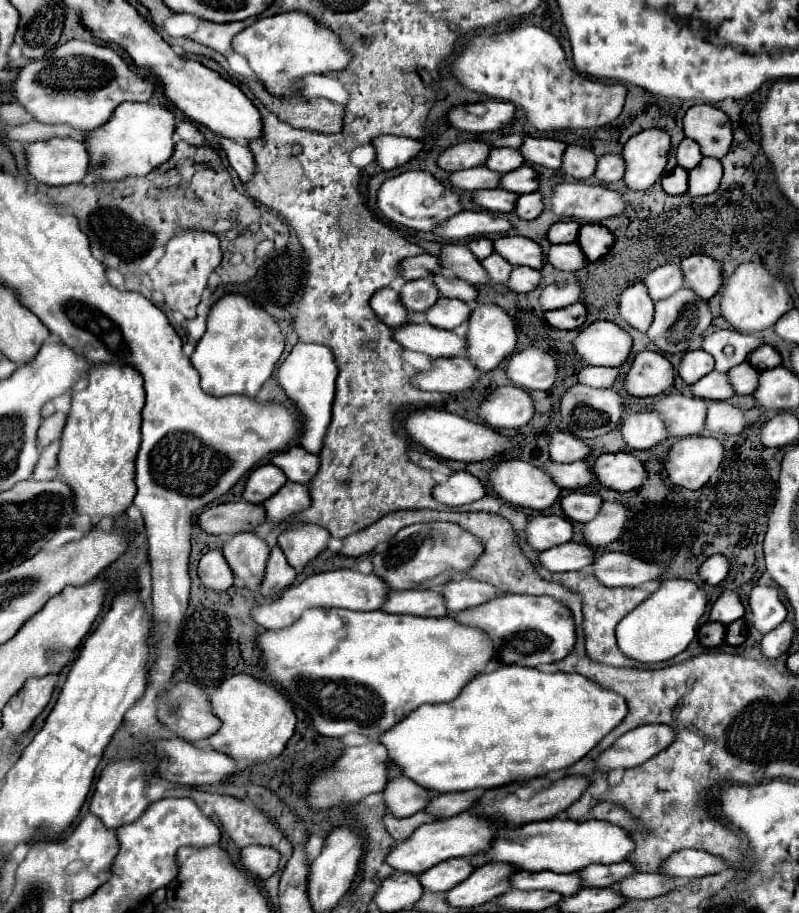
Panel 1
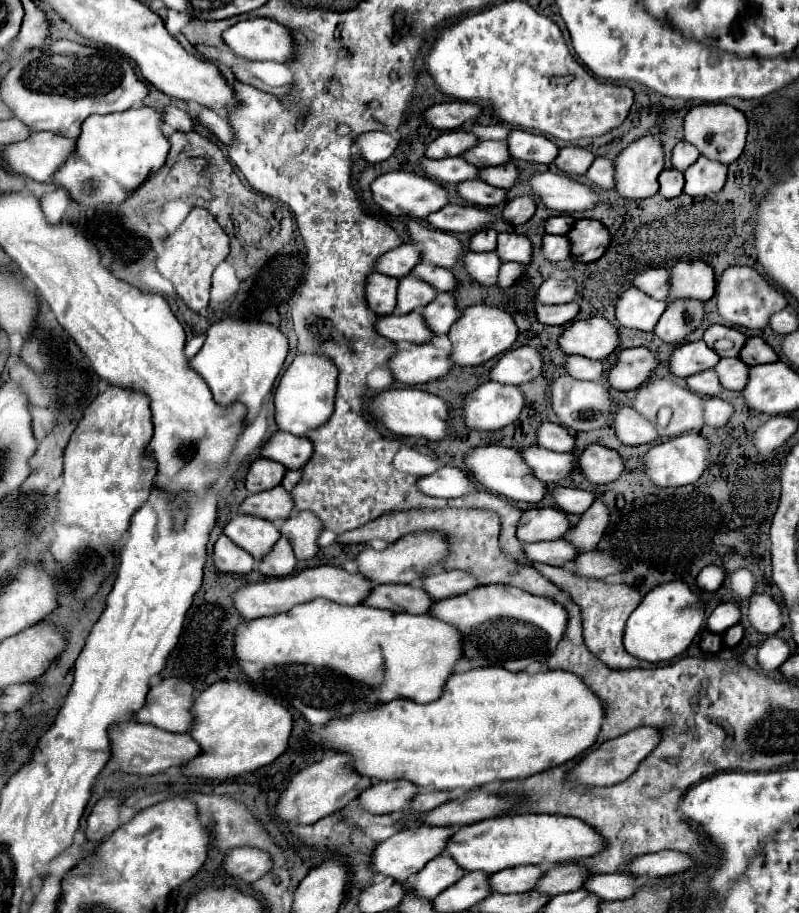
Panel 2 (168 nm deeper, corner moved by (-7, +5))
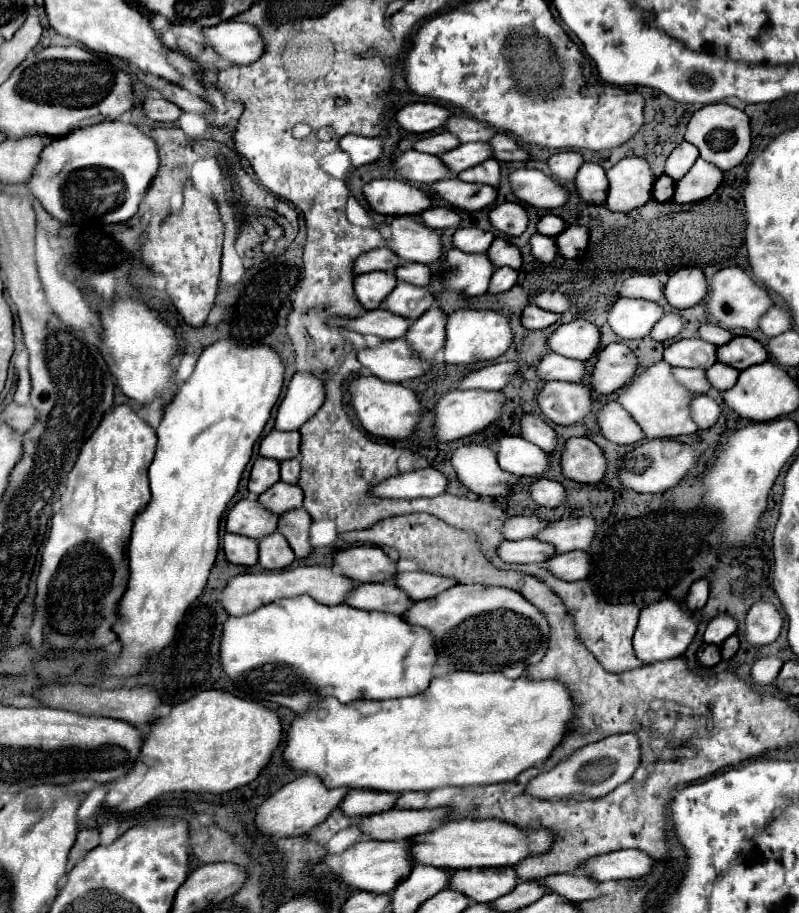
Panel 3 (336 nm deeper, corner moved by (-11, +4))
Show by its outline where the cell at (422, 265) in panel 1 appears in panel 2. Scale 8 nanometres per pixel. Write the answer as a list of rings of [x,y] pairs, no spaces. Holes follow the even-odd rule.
[[[404,243],[404,245],[392,249],[388,255],[380,257],[380,263],[376,263],[376,271],[384,273],[384,275],[390,275],[390,277],[396,277],[396,279],[402,279],[420,261],[422,261],[420,249],[410,245],[410,243]]]

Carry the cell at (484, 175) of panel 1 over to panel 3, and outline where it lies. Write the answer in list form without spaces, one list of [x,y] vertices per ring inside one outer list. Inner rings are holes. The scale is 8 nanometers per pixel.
[[[416,150],[402,152],[394,160],[394,172],[408,182],[420,182],[420,184],[432,184],[448,176],[446,166],[440,162],[438,156],[422,154]]]

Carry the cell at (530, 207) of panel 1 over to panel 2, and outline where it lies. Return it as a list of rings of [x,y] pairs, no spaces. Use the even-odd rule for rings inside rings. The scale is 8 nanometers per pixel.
[[[522,195],[522,197],[514,197],[512,201],[506,203],[504,207],[504,219],[512,225],[520,225],[520,223],[526,223],[536,211],[536,203],[530,195]]]

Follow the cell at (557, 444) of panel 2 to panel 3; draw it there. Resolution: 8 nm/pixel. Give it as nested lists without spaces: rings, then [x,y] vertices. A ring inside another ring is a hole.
[[[524,414],[520,418],[520,436],[536,444],[544,452],[552,452],[556,446],[556,432],[540,416]]]

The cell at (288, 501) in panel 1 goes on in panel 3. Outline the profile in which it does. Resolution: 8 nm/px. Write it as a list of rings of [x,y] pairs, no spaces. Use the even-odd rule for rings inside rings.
[[[290,458],[280,462],[280,480],[288,482],[288,484],[296,484],[300,476],[300,460],[298,458]]]

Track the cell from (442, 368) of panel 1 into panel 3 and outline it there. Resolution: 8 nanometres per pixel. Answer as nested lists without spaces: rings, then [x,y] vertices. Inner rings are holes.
[[[382,340],[376,348],[358,350],[362,368],[386,382],[404,382],[424,374],[432,364],[416,360],[406,340]]]

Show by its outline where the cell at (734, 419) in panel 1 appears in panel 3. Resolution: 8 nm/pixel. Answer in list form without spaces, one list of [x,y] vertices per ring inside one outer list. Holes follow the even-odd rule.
[[[700,394],[700,396],[694,396],[692,402],[690,402],[690,414],[692,414],[692,420],[700,426],[700,428],[710,428],[716,424],[718,416],[720,416],[720,406],[718,402],[714,402],[710,396],[706,394]]]

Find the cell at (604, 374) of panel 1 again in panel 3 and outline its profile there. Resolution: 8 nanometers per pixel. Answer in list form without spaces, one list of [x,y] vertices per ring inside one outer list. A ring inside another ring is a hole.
[[[546,354],[536,364],[536,374],[540,380],[564,380],[564,382],[580,382],[584,378],[584,362],[564,358],[560,354]]]

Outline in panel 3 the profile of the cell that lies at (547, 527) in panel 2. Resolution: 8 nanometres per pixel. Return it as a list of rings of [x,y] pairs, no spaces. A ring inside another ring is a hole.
[[[514,516],[508,518],[502,524],[502,536],[506,540],[522,540],[522,538],[530,538],[532,532],[536,532],[536,528],[540,528],[540,524],[546,524],[540,518],[528,518],[528,516]]]

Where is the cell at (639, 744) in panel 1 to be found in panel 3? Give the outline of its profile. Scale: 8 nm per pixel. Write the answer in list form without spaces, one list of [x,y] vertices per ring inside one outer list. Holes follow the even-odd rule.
[[[634,734],[608,736],[600,742],[582,746],[580,750],[570,754],[566,760],[556,764],[552,770],[532,778],[526,786],[528,790],[526,794],[532,798],[540,798],[540,800],[568,798],[574,794],[582,794],[586,798],[602,798],[608,792],[612,792],[616,786],[630,780],[638,764],[640,764],[640,746]]]

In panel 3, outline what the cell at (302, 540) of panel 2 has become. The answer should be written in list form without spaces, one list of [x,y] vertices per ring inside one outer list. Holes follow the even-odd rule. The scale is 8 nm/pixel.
[[[294,508],[290,512],[284,512],[278,518],[278,532],[288,540],[288,544],[292,546],[298,558],[308,556],[312,550],[310,534],[308,534],[310,524],[312,524],[312,518],[304,508]]]

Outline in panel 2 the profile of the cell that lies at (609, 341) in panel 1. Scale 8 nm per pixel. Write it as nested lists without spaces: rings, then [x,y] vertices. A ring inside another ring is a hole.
[[[604,317],[574,321],[558,339],[560,349],[568,355],[606,359],[620,345],[618,329]]]

